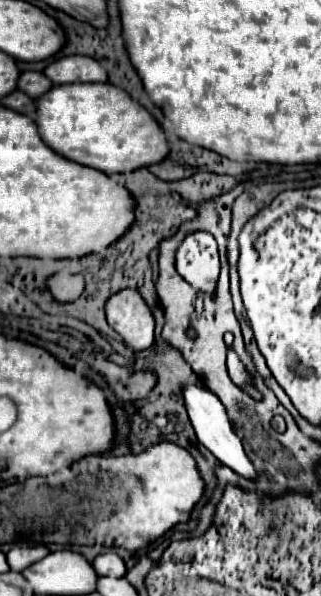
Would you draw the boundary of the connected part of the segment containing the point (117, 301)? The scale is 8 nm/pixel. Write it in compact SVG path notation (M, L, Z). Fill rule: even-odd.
M137 289L119 291L109 299L107 321L111 329L119 333L129 351L141 353L153 347L155 321Z

